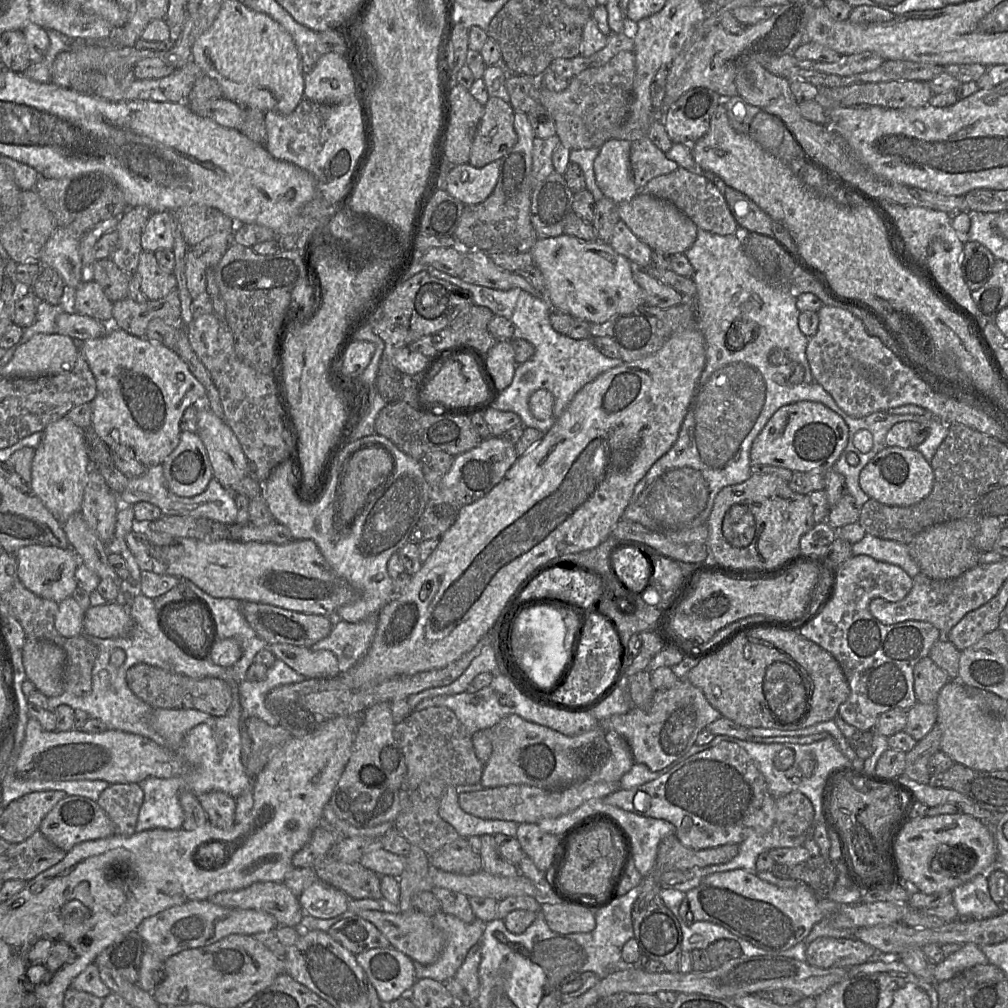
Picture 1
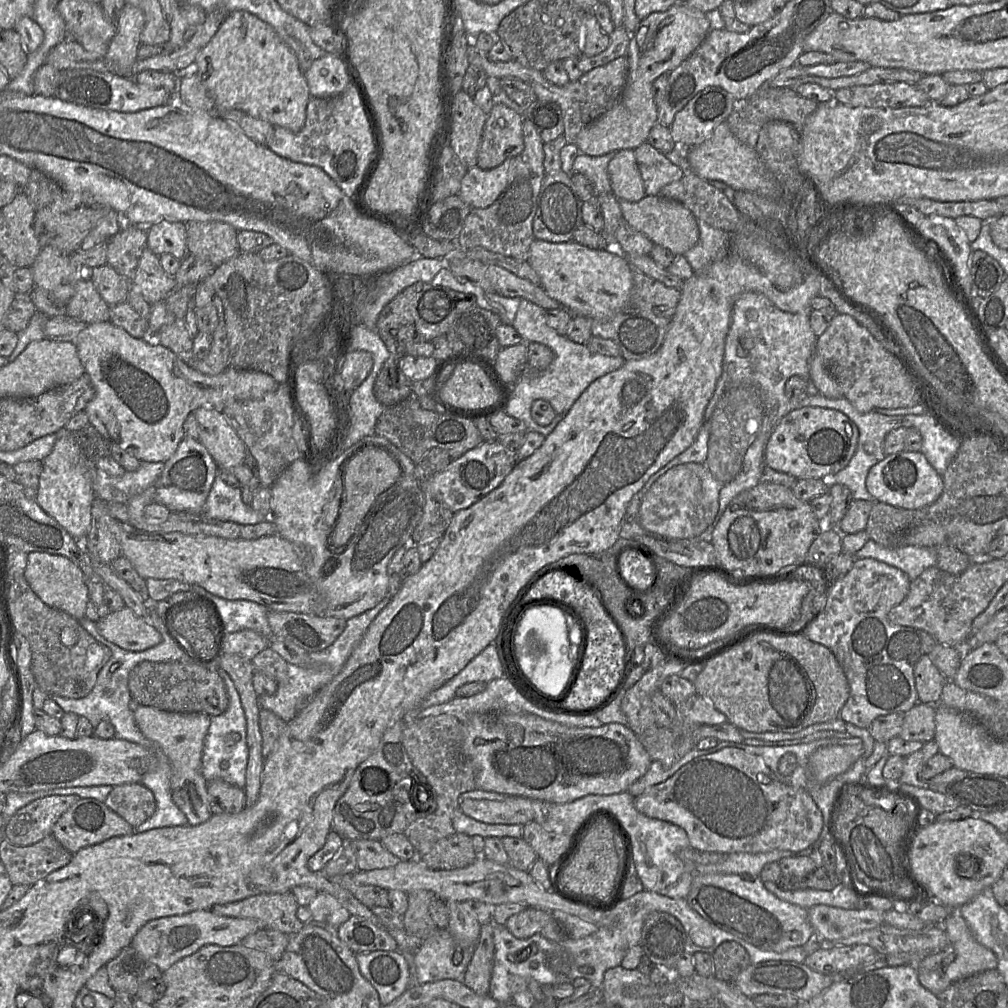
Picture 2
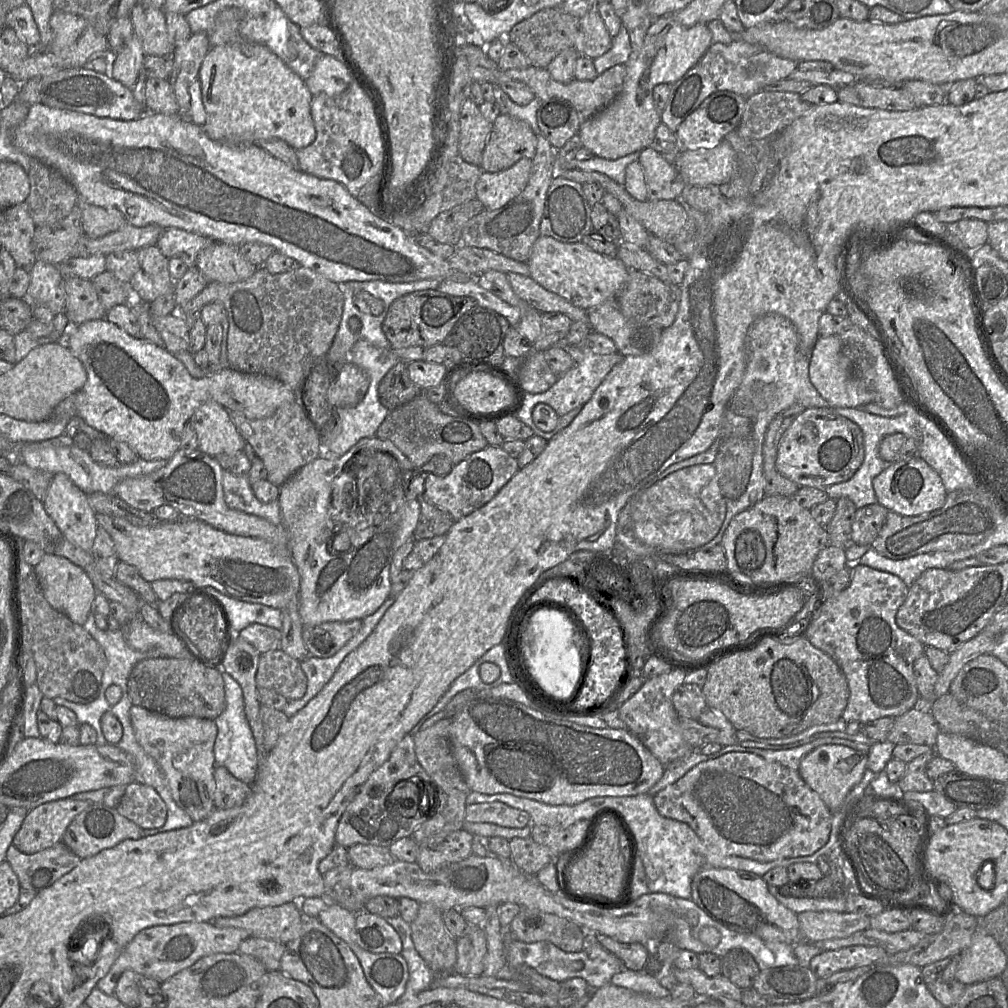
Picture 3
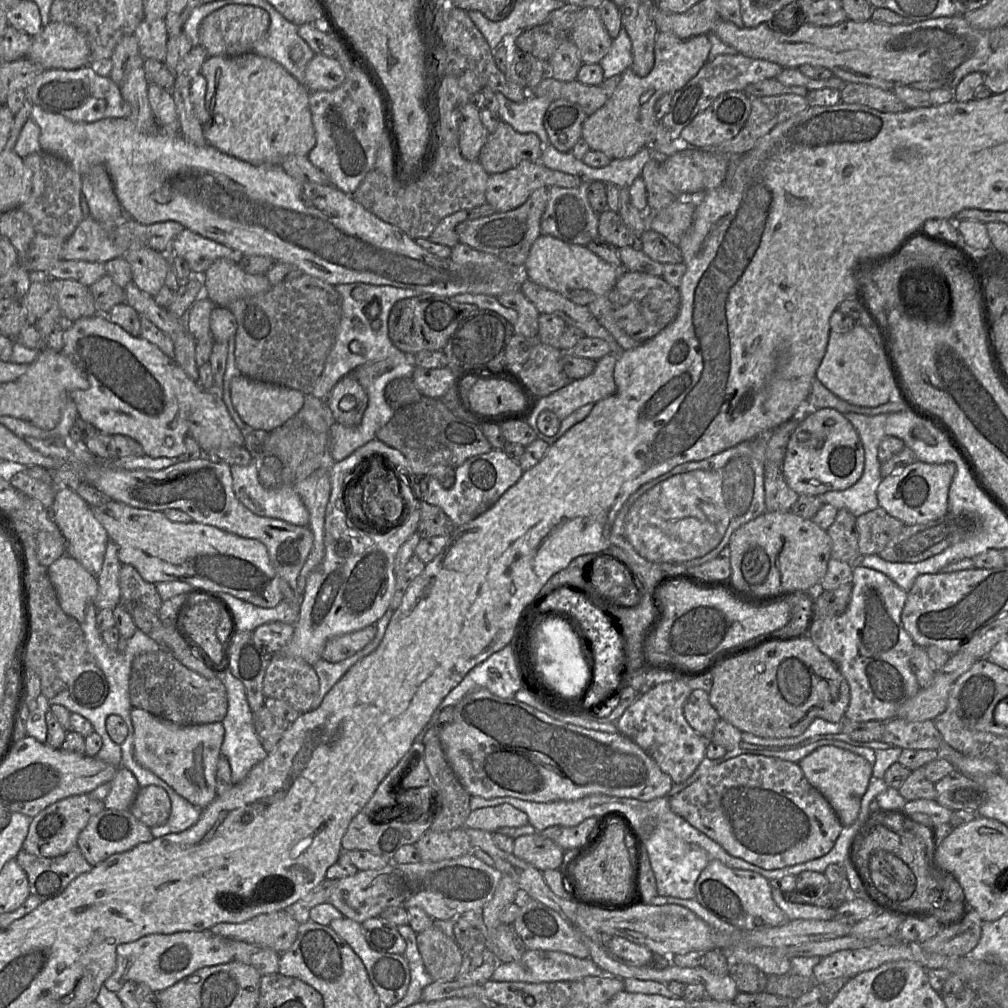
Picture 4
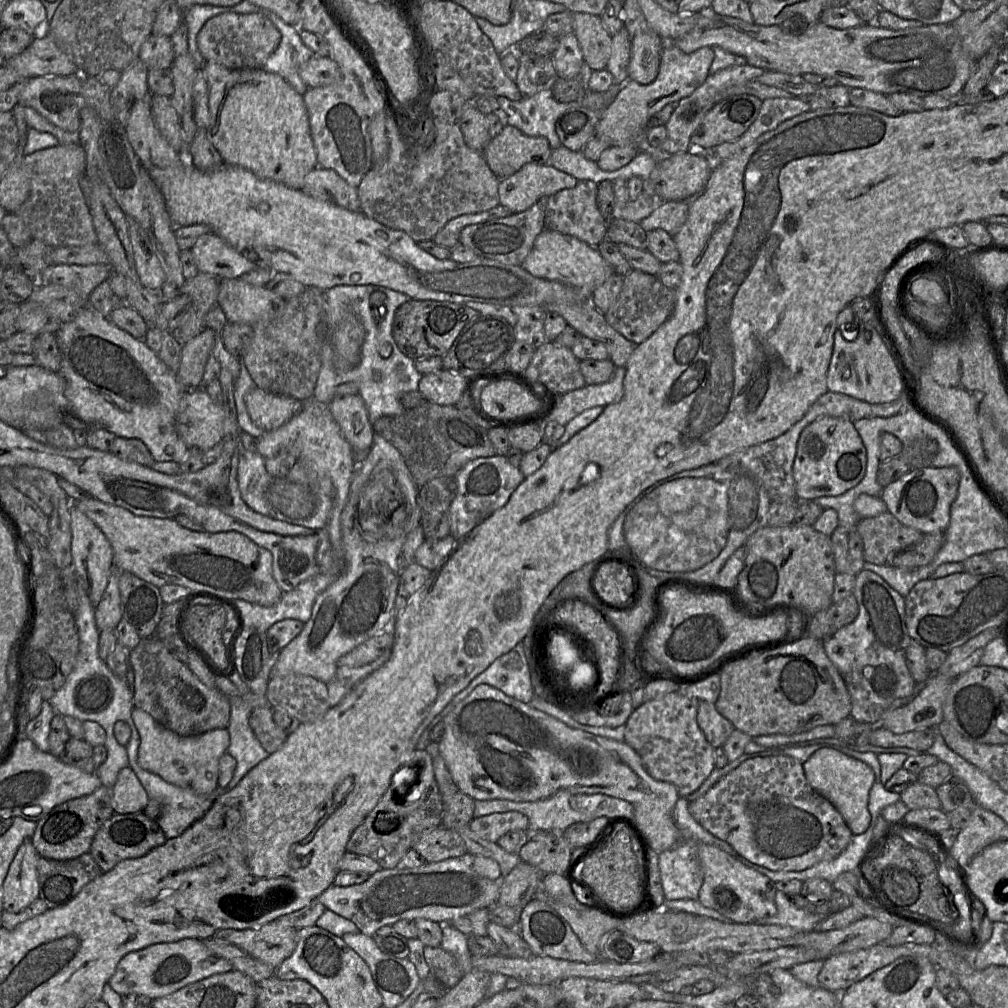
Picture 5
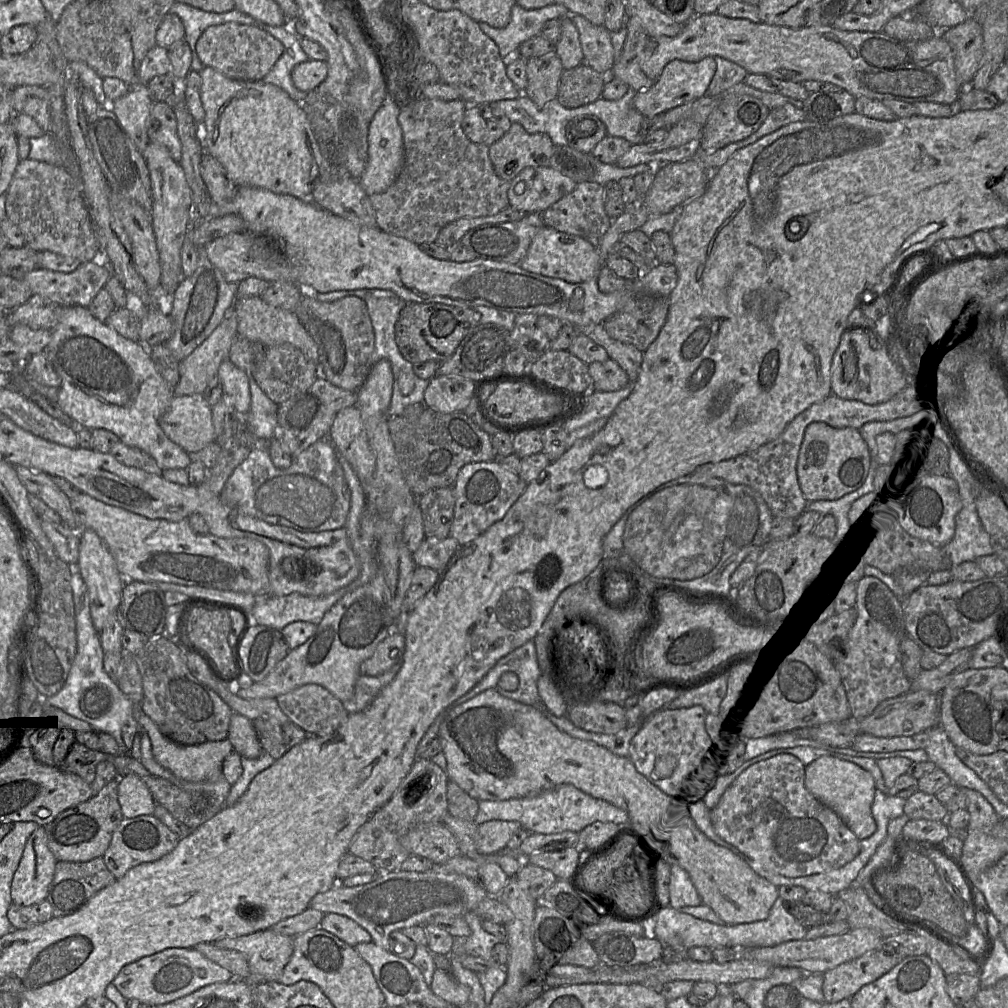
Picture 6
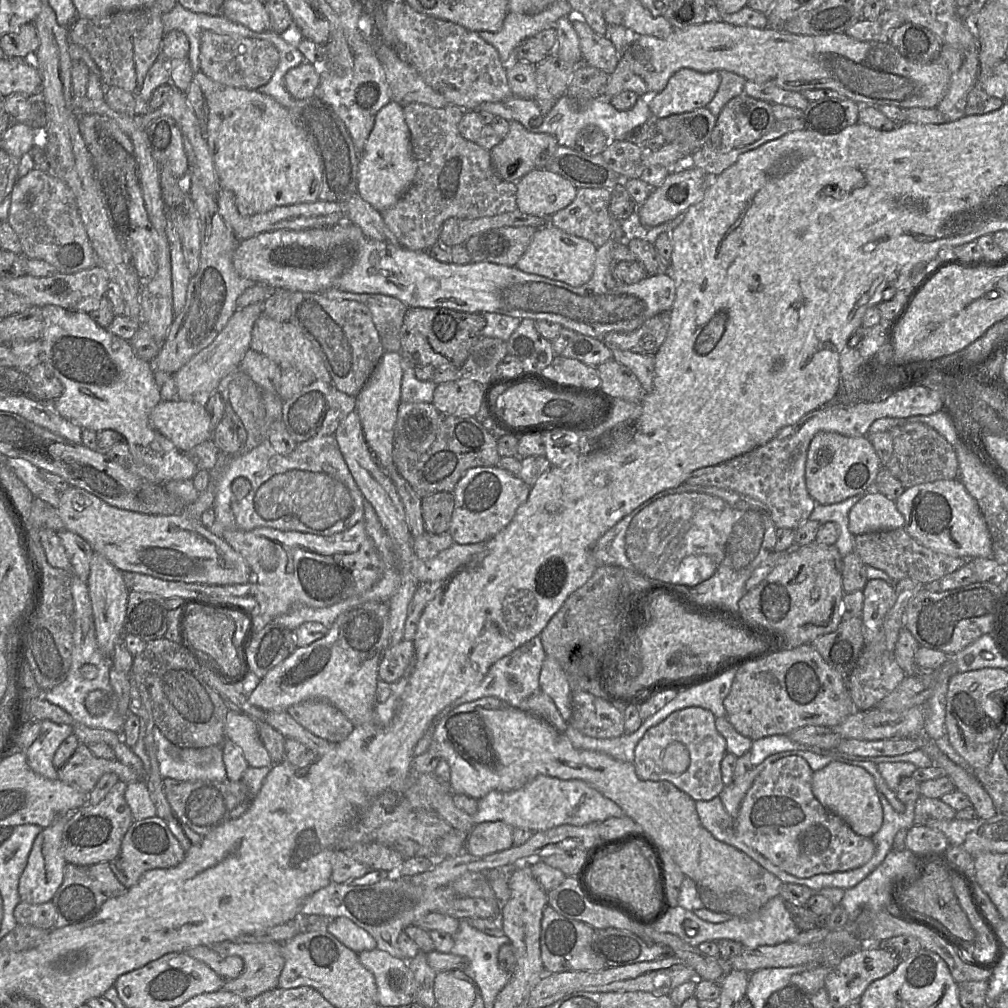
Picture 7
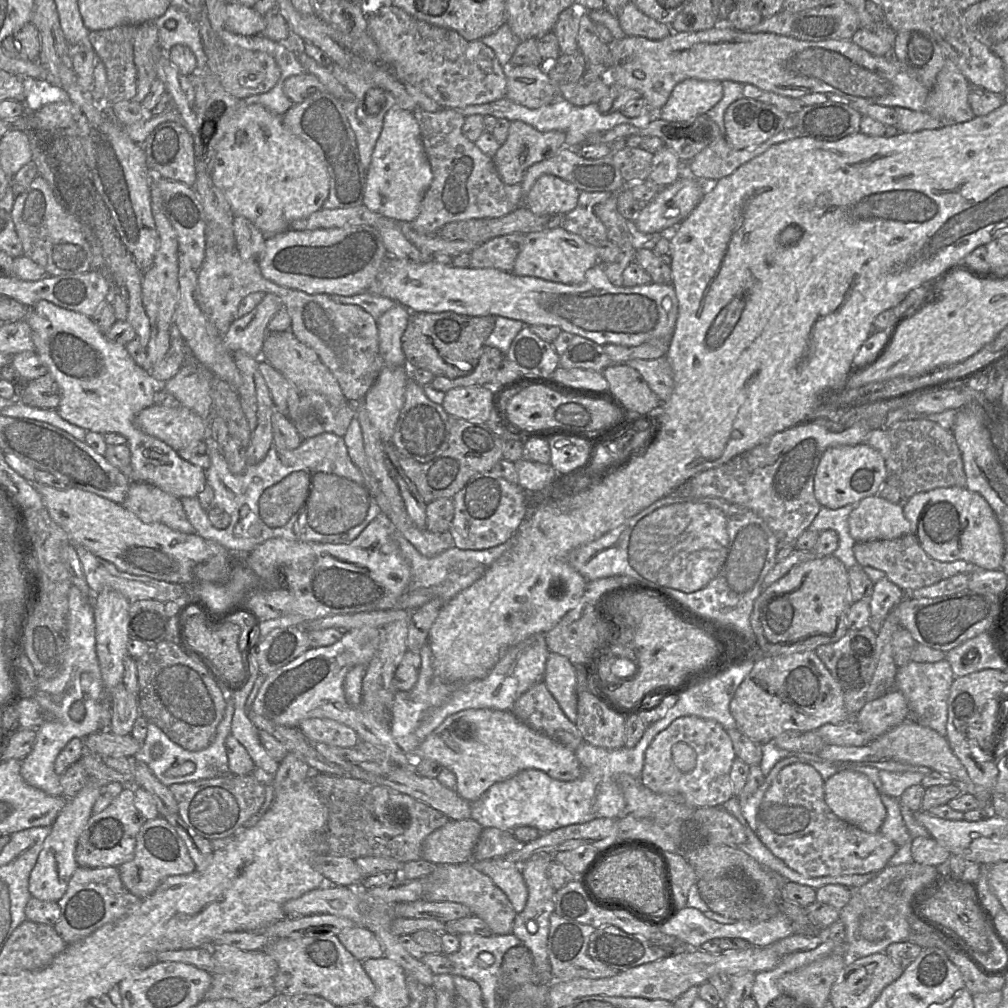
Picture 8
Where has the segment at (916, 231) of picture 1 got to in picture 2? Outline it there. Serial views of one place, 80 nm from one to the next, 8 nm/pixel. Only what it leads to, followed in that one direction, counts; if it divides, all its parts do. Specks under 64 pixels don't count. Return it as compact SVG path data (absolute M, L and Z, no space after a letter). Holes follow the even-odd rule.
M936 214L925 215L920 222L915 224L924 235L935 240L944 250L954 265L959 284L972 302L974 302L975 296L973 293L972 277L970 273L970 255L972 250L971 244L963 230L957 226L953 218Z

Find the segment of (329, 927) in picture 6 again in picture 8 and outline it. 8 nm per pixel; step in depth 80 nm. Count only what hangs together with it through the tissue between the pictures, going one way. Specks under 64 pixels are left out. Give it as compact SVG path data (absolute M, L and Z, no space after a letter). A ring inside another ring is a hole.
M360 926L345 928L337 936L345 948L360 962L385 956L380 942L368 929Z

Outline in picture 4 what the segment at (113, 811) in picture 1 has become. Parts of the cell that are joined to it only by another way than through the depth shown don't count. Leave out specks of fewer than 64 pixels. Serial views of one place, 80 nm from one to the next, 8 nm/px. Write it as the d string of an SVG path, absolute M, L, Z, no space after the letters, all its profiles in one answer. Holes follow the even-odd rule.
M157 786L140 787L129 812L149 828L166 823L171 803L167 792Z

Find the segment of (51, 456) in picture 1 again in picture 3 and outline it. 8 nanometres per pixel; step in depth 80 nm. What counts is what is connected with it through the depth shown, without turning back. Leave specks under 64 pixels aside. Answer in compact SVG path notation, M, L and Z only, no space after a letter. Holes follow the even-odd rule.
M57 473L51 476L49 488L42 503L47 514L63 535L74 545L90 552L96 537L98 521L96 512L89 504L88 495L78 488L68 476Z

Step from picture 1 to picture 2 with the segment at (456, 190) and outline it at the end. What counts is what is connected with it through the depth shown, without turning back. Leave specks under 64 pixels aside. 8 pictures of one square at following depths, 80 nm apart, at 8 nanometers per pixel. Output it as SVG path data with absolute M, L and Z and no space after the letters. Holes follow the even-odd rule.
M514 157L492 169L468 168L458 196L472 208L487 208L513 179Z

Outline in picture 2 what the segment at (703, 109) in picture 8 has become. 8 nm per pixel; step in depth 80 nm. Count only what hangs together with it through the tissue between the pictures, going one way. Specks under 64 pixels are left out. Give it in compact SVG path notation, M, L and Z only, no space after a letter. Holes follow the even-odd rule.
M682 2L673 5L665 12L652 13L642 19L635 33L631 35L627 55L629 70L622 95L610 110L581 130L575 141L580 151L590 156L602 156L624 149L634 150L647 142L650 130L658 122L658 110L653 97L653 82L660 75L670 73L686 60L704 41L710 30L705 13L689 8Z

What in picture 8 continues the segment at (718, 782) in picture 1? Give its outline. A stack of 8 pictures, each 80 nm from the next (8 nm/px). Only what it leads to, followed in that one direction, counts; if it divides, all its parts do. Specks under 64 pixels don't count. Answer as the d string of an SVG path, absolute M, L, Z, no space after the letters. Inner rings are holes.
M801 762L785 766L772 781L766 777L755 833L774 856L806 878L876 875L899 848L879 832L870 834L839 819L825 802L823 778Z

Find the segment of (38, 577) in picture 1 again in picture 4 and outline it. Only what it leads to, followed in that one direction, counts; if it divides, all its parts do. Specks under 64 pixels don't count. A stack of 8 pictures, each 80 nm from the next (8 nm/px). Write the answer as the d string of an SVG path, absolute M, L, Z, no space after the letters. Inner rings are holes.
M69 555L53 562L47 567L47 572L62 610L82 623L87 607L97 596L97 578Z

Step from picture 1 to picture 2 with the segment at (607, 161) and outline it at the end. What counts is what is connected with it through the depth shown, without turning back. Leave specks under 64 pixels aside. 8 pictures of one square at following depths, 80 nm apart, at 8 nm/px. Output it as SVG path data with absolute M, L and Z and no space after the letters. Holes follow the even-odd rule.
M633 150L615 152L608 164L608 175L611 192L618 200L637 202L646 196Z

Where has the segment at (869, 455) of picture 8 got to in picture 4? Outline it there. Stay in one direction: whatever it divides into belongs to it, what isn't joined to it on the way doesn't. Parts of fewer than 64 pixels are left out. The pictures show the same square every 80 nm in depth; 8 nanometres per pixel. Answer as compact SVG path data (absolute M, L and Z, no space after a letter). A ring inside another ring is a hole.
M821 408L807 414L791 433L782 462L782 474L798 495L817 496L828 491L845 490L863 473L864 449L859 435L844 414Z

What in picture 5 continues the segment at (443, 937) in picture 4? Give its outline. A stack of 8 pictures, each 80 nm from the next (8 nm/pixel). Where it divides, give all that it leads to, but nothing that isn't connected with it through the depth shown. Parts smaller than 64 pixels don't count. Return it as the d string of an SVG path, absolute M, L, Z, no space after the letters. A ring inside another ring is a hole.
M424 947L424 957L432 974L438 982L450 989L463 977L463 972L453 955L440 947Z

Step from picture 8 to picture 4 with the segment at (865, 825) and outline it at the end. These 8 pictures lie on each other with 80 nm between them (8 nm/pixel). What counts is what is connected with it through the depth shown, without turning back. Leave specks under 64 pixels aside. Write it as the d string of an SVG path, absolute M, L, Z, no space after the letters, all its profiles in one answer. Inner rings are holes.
M834 746L820 747L798 764L808 783L824 796L842 825L852 825L858 819L861 799L872 777L873 766L863 757Z

